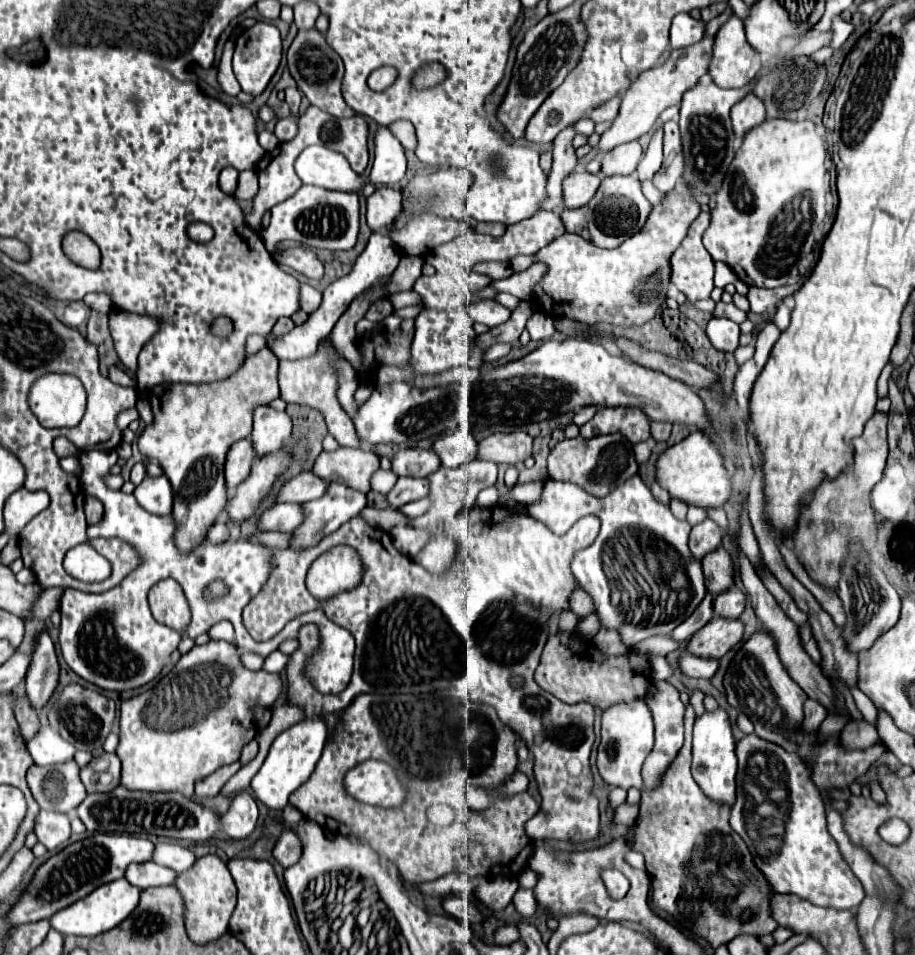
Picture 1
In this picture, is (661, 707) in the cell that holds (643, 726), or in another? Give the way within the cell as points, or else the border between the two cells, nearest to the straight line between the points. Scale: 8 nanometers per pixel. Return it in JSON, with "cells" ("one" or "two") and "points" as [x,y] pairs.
{"cells":"two","points":[[643,789],[641,770],[646,757],[652,752],[655,743],[653,715],[645,700]]}

